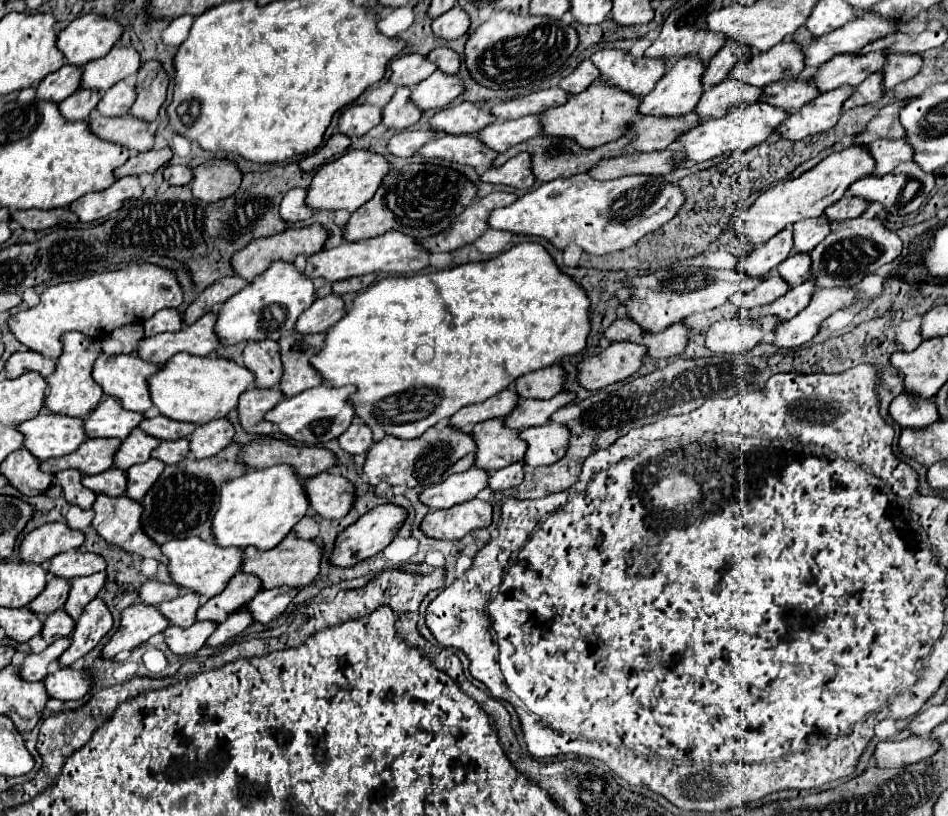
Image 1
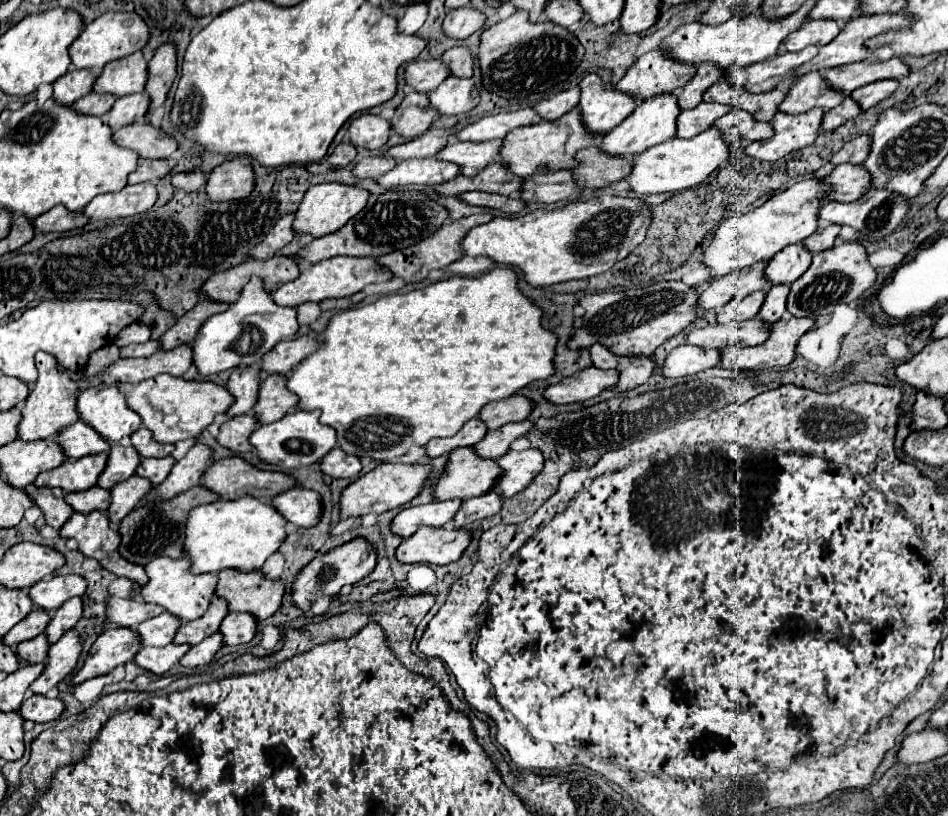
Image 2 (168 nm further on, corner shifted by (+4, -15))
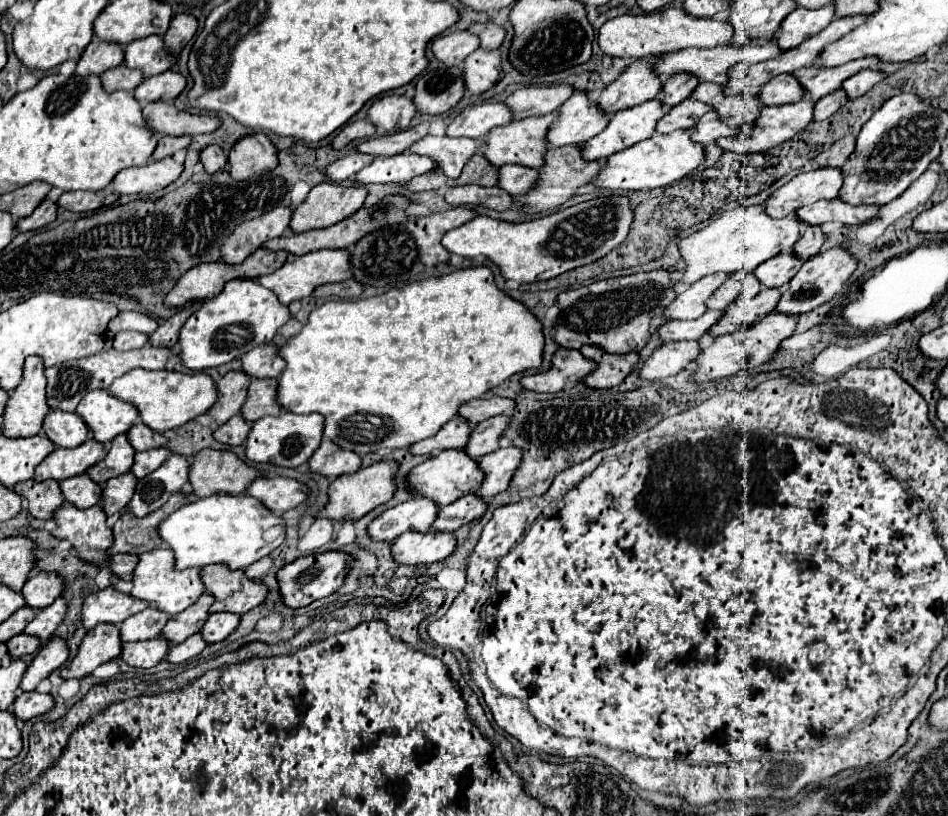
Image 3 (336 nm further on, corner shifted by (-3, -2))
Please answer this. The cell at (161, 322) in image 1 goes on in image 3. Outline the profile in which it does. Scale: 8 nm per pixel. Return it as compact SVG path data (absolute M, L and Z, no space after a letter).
M122 331L114 337L114 349L118 349L118 351L138 349L138 347L144 347L146 343L148 343L148 335L138 333L138 331Z

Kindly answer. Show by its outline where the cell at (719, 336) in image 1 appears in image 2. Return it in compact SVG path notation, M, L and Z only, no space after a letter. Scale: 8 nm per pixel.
M683 344L669 352L665 358L665 364L661 368L663 378L681 378L691 376L701 370L713 368L719 364L719 352L717 350L703 350L699 346Z

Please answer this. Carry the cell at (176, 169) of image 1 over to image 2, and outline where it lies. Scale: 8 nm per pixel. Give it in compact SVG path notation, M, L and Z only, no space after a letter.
M195 170L195 172L187 172L187 174L175 174L173 176L173 186L175 188L181 188L181 190L187 190L187 192L195 192L199 190L201 186L205 186L207 182L207 176L201 172L201 170Z

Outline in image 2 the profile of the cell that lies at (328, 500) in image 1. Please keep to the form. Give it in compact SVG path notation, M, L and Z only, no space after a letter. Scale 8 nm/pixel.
M289 488L271 500L273 508L297 528L311 528L321 518L321 498L307 488Z

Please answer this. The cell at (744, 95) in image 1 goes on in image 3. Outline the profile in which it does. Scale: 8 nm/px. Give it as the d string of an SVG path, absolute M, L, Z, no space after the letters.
M688 97L666 113L666 119L662 119L662 123L658 123L658 133L672 133L676 129L694 127L700 121L700 117L706 115L708 111L712 111L712 107L708 103Z

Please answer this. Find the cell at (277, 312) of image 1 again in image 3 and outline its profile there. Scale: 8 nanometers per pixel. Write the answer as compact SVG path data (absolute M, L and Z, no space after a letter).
M234 279L226 283L220 295L204 301L204 305L188 317L180 331L180 357L192 371L224 365L232 359L246 355L262 343L270 343L278 329L290 321L292 315L278 297L260 285L256 279Z

